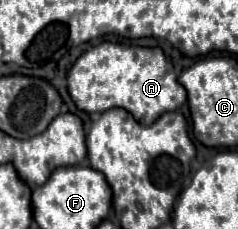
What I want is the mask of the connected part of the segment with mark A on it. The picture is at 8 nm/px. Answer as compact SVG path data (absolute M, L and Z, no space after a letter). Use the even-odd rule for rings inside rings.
M104 41L88 51L84 51L72 69L68 71L68 93L72 95L78 109L84 109L88 113L94 111L108 111L112 107L122 107L134 115L136 121L150 125L154 123L162 113L176 111L186 103L186 89L178 83L174 65L166 59L164 51L160 47L138 47L138 45L120 45Z

